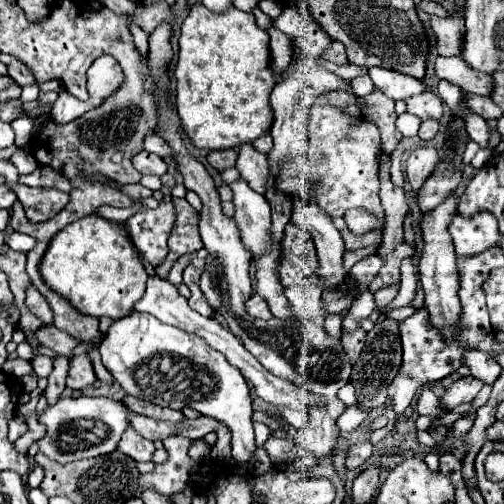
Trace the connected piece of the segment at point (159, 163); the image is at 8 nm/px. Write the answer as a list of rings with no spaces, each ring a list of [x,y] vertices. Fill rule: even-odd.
[[[142,150],[140,154],[136,154],[136,156],[132,158],[132,164],[134,164],[134,168],[136,168],[140,174],[162,176],[162,174],[166,174],[166,170],[168,170],[168,164],[166,164],[160,156],[150,154],[150,152],[146,152],[146,150]]]

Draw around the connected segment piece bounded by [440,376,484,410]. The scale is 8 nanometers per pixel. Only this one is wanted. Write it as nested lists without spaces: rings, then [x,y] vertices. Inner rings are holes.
[[[466,376],[466,378],[458,378],[448,390],[446,394],[440,398],[440,408],[442,410],[454,410],[456,406],[464,404],[464,402],[472,402],[474,396],[480,392],[484,384],[480,380],[476,380],[474,376]]]

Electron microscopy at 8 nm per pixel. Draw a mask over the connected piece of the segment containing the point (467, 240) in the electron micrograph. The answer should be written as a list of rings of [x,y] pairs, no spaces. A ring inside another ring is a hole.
[[[458,212],[450,222],[450,236],[456,250],[456,260],[462,260],[482,254],[486,248],[498,246],[500,232],[498,222],[492,218],[490,212],[478,212],[470,218]]]

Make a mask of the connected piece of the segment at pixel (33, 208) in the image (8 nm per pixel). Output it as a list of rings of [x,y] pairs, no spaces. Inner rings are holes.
[[[10,184],[18,200],[22,202],[26,216],[32,222],[44,222],[56,216],[70,200],[66,192],[60,192],[56,188],[30,188],[24,184]]]

